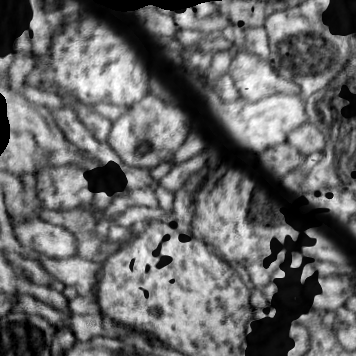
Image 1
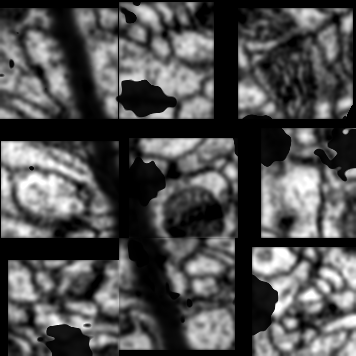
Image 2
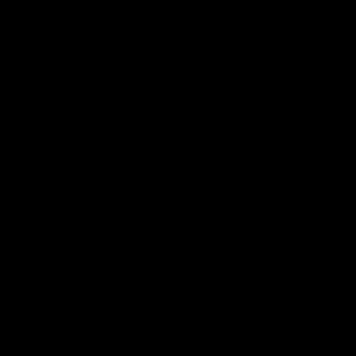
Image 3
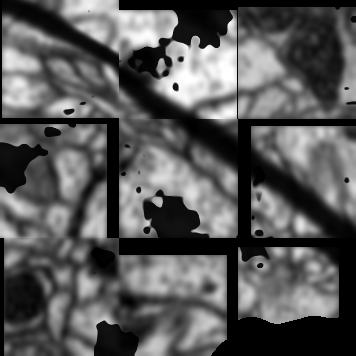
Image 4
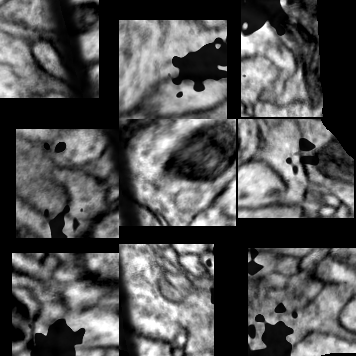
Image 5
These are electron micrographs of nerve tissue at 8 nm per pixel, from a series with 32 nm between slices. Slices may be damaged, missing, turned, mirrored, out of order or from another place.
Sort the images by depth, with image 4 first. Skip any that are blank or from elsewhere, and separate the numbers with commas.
4, 5, 1, 2

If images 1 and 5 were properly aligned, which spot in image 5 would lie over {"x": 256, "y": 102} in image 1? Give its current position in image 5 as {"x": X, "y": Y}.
{"x": 208, "y": 31}

